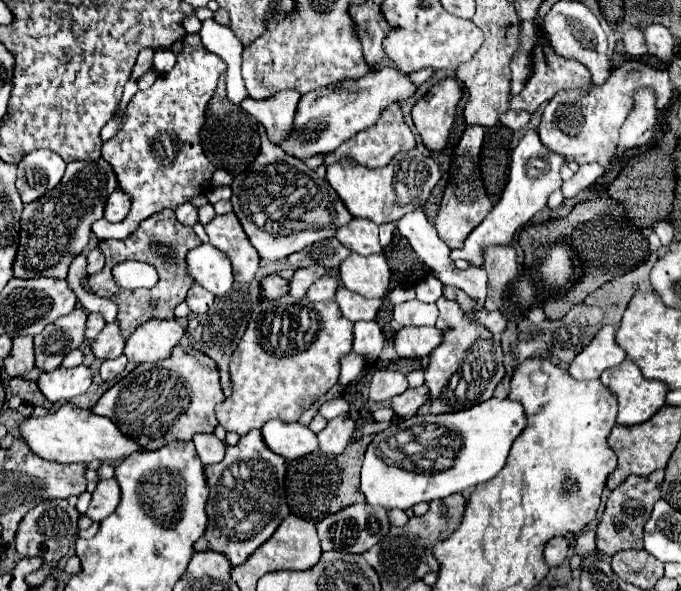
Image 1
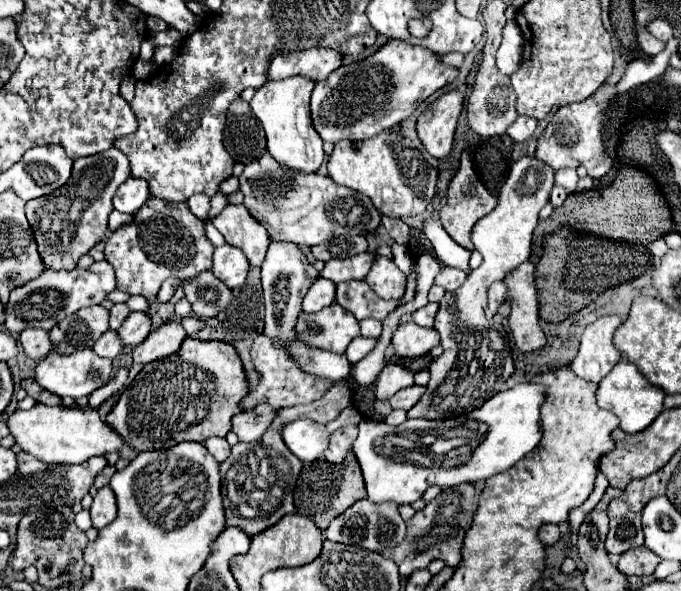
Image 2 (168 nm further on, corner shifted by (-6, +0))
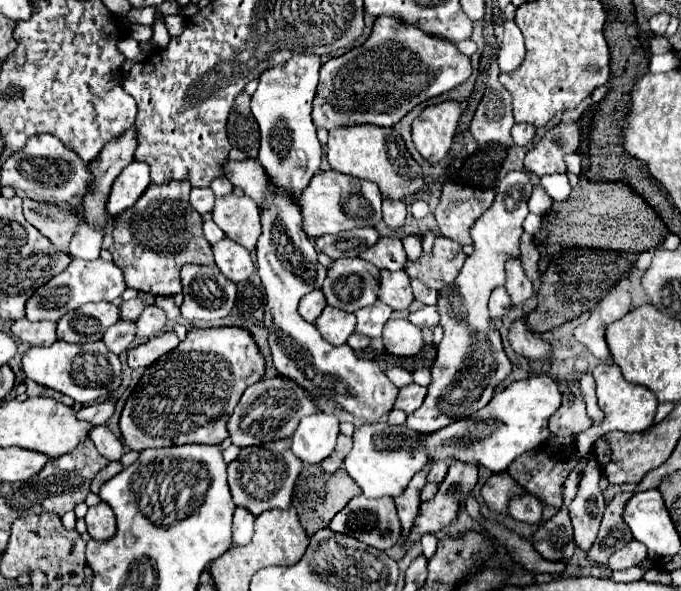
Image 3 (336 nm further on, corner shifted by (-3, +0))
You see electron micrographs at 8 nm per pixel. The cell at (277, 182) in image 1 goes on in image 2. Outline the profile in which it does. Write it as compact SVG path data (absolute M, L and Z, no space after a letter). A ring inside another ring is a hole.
M270 154L250 162L240 174L244 206L266 228L268 236L278 242L316 246L340 234L368 234L380 226L380 212L360 192L338 186L330 176L298 174L278 164Z

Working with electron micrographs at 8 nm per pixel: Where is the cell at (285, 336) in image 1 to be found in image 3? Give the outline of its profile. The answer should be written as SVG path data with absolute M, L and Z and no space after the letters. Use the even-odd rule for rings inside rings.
M327 306L321 312L321 316L315 320L315 326L325 336L325 340L329 344L341 346L355 332L355 316L349 314L349 312L339 310L339 308Z

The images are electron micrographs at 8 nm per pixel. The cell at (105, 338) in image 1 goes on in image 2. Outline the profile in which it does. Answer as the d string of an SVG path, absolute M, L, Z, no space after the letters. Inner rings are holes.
M132 312L118 330L124 346L140 344L150 332L152 332L152 320L146 312Z

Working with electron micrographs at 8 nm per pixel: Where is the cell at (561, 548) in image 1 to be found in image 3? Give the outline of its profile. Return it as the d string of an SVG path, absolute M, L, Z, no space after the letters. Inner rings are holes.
M527 494L527 496L523 496L523 498L513 498L511 504L509 504L509 508L511 508L511 516L513 516L515 520L519 520L519 522L539 526L541 520L543 520L543 514L541 514L541 512L543 512L543 506L541 506L541 502L539 502L535 496L531 496L531 494Z

